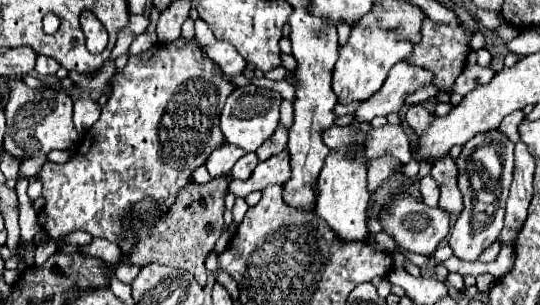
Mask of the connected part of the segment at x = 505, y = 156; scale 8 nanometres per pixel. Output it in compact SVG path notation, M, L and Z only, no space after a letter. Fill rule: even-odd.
M498 129L476 135L474 139L470 139L470 143L466 143L456 159L456 167L458 167L458 187L464 195L464 211L460 213L460 217L456 219L452 231L450 231L450 247L454 249L454 255L464 259L464 261L476 261L476 257L498 239L500 231L502 231L502 221L504 221L504 205L506 205L506 189L512 183L512 171L514 171L514 143ZM486 143L500 143L502 145L502 177L498 181L498 185L494 183L484 183L484 191L490 193L490 197L474 197L474 171L472 171L472 153L476 147L482 147Z

